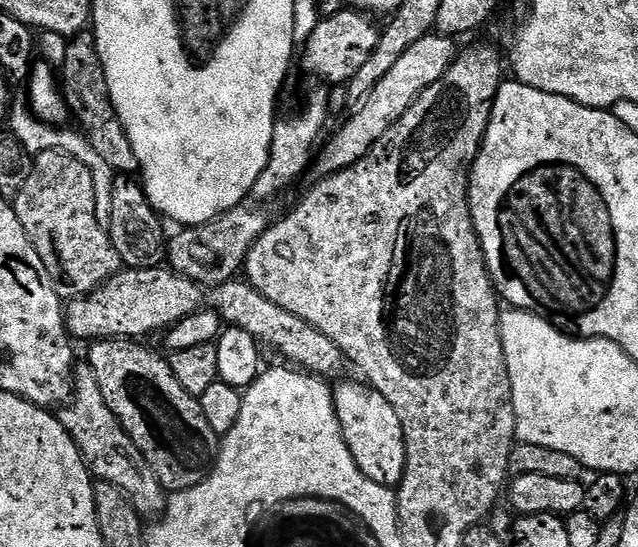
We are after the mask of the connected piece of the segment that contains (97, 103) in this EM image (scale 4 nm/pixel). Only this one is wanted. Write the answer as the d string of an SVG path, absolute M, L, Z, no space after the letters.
M83 31L77 37L69 38L66 58L60 62L60 88L69 116L78 120L77 128L92 147L92 151L96 151L96 155L100 155L100 159L104 159L104 163L108 163L115 174L137 174L139 167L136 153L132 151L128 135L114 110L108 91L108 79L104 75L102 60L94 45L93 32Z

